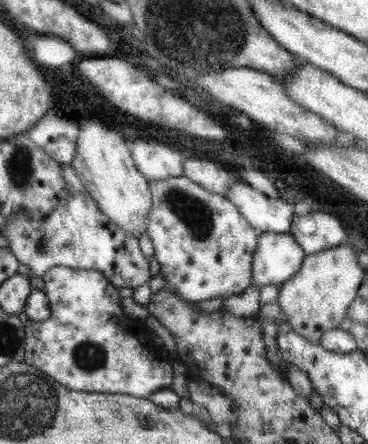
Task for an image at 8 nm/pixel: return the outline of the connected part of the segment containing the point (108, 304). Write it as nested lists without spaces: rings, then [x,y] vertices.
[[[55,267],[49,269],[42,279],[50,303],[51,317],[47,321],[25,319],[25,362],[71,391],[119,393],[147,399],[160,389],[171,388],[171,360],[161,353],[161,347],[151,339],[144,321],[123,312],[118,288],[107,281],[100,271]]]

